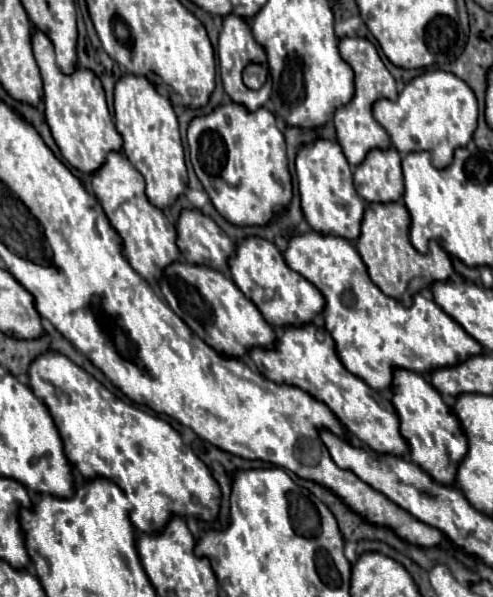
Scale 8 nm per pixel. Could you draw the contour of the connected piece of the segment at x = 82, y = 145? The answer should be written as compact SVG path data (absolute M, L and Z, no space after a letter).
M35 31L33 35L33 53L43 77L45 119L53 133L53 139L65 161L69 161L69 165L77 171L91 177L99 167L103 167L103 163L107 163L109 153L123 151L123 139L111 121L101 81L89 69L75 69L73 75L61 73L55 63L53 45L41 31Z

